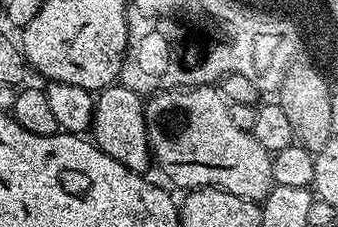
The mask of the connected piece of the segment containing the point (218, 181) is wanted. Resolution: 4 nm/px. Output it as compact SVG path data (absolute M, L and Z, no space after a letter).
M193 85L190 89L166 89L153 93L144 106L148 124L148 142L152 147L155 168L160 168L180 191L193 189L221 189L230 195L263 202L272 190L272 154L254 139L247 129L238 127L230 117L230 105L216 85Z

